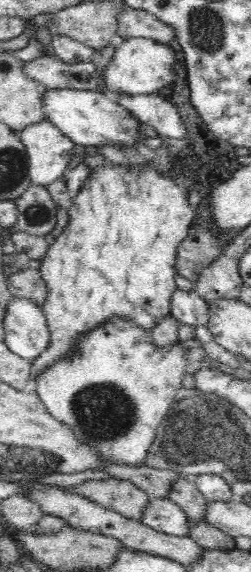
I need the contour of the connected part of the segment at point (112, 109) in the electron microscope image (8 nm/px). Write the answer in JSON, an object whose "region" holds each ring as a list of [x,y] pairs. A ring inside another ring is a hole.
{"region":[[[46,90],[42,96],[44,104],[44,122],[52,122],[62,136],[72,140],[78,146],[136,146],[136,140],[144,140],[140,132],[136,132],[136,120],[130,110],[112,100],[108,94],[96,90]]]}

